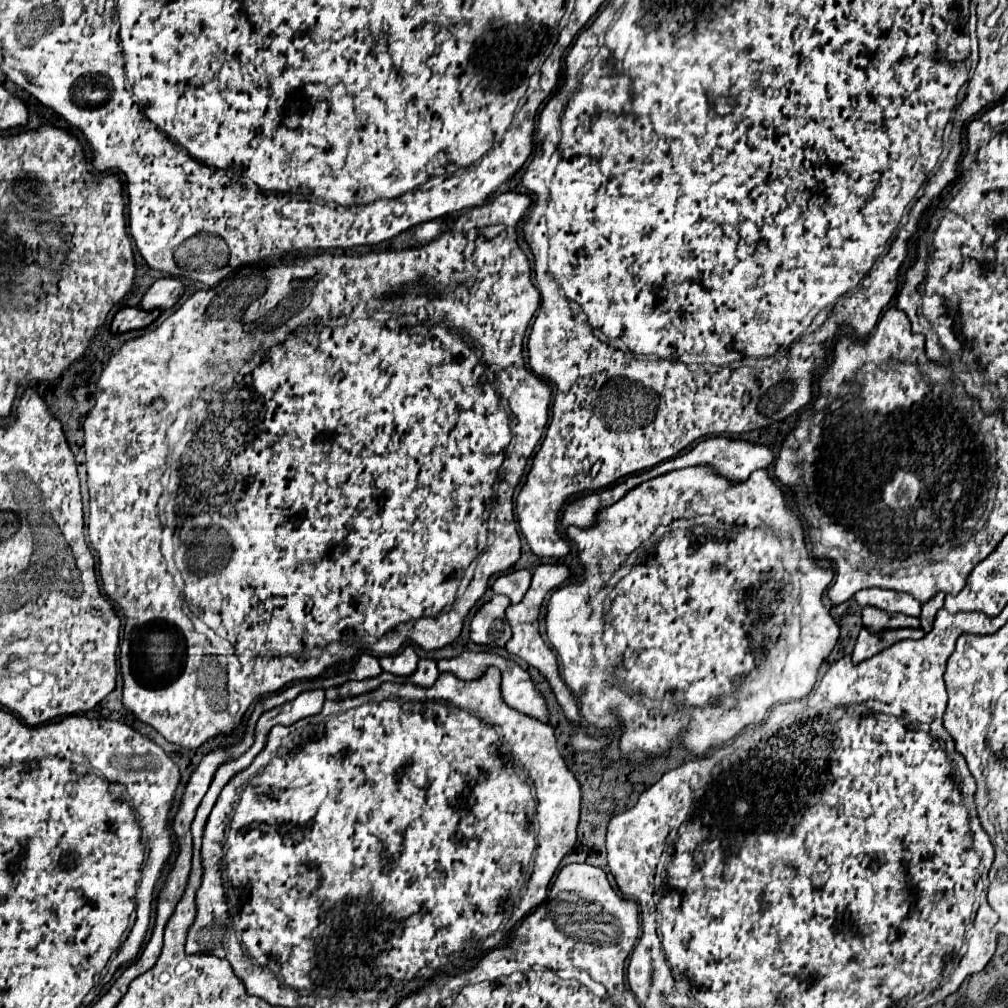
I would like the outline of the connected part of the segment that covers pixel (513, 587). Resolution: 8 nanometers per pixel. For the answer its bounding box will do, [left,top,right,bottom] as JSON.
[491,570,531,604]

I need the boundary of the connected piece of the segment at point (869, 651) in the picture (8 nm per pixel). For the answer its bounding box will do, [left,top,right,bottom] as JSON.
[853,628,925,662]

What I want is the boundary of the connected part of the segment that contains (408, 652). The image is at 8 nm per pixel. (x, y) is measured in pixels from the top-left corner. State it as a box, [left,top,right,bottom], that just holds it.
[379,646,417,676]

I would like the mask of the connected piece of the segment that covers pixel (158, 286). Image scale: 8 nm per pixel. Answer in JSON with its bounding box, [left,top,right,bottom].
[141,276,183,310]

